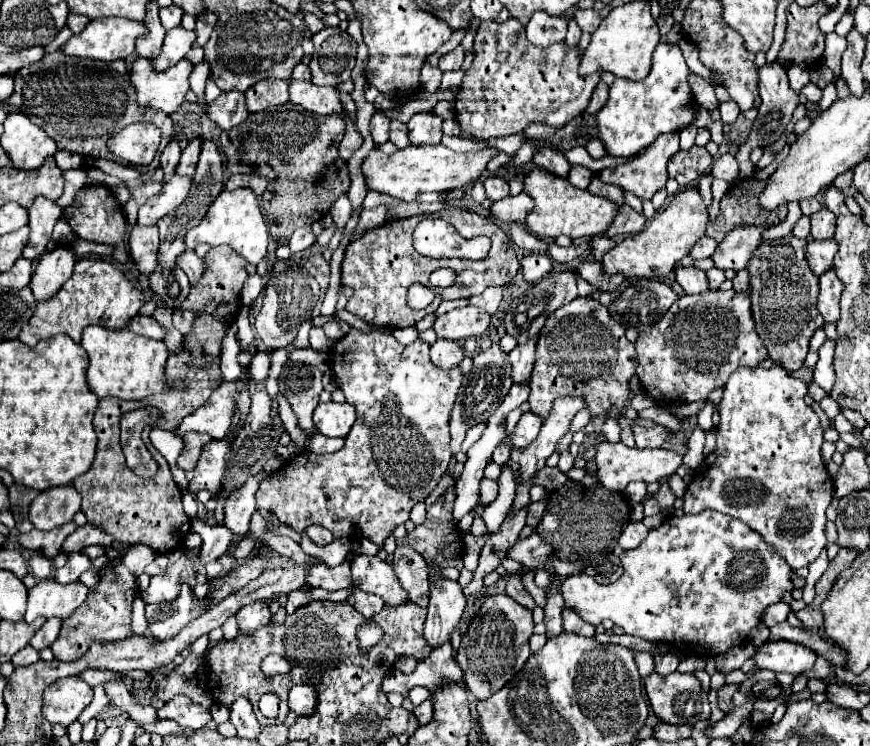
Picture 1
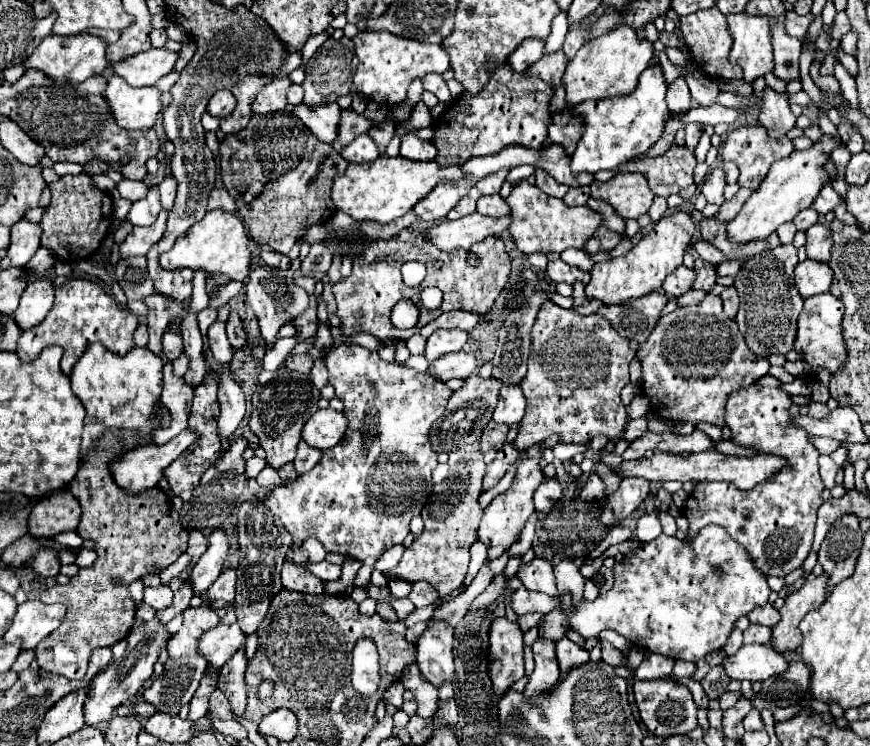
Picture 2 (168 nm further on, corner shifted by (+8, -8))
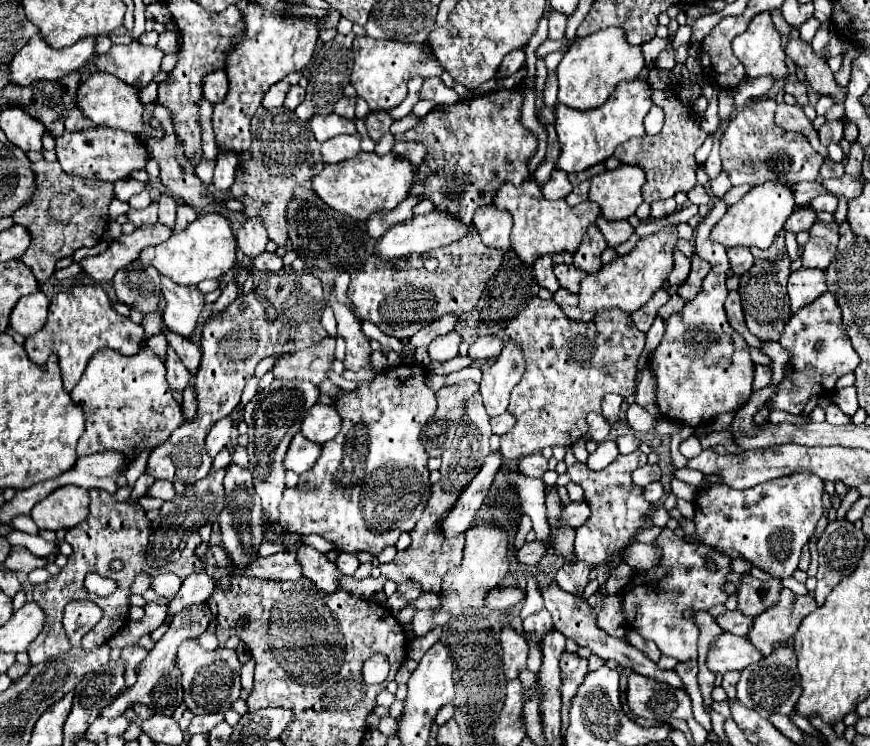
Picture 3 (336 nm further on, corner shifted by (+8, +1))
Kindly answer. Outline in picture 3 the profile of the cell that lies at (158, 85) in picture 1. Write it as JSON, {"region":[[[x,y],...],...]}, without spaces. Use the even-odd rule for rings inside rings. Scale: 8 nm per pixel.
{"region":[[[93,72],[77,90],[79,98],[77,98],[77,104],[79,108],[85,112],[87,118],[91,118],[97,126],[109,126],[109,128],[119,128],[119,130],[125,130],[125,132],[141,132],[145,134],[148,139],[155,138],[161,140],[165,138],[166,131],[163,127],[153,128],[149,124],[143,122],[143,102],[139,98],[139,88],[137,86],[129,86],[125,84],[123,80],[115,78],[113,74],[109,72]]]}

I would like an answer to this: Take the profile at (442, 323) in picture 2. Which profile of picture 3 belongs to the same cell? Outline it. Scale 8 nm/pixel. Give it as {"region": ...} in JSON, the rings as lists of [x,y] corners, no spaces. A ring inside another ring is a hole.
{"region":[[[445,314],[433,322],[427,322],[421,326],[421,330],[411,338],[411,342],[419,348],[419,346],[429,346],[429,342],[445,332],[451,332],[455,330],[457,326],[457,316],[455,314]]]}

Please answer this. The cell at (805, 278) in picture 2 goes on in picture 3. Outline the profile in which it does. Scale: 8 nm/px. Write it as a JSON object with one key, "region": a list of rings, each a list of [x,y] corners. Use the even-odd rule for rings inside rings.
{"region":[[[799,268],[791,272],[787,290],[791,298],[791,312],[797,312],[801,306],[821,296],[821,292],[827,292],[825,272],[817,268]]]}

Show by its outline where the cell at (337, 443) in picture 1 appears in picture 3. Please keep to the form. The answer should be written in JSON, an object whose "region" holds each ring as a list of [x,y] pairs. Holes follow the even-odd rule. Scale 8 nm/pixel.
{"region":[[[301,432],[295,434],[295,438],[291,440],[291,446],[289,446],[289,452],[287,452],[287,458],[285,458],[285,468],[287,470],[293,470],[297,474],[309,470],[317,458],[321,454],[321,446],[309,442]]]}

